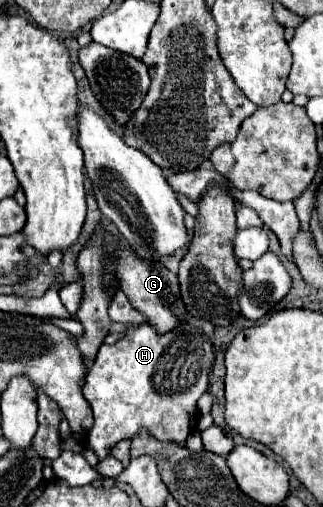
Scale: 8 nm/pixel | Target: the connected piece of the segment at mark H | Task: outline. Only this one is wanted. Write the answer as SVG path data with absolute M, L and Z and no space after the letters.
M141 324L133 328L127 338L99 348L99 354L85 376L83 394L91 404L95 422L89 434L85 434L87 448L91 448L99 460L111 454L111 448L125 438L133 438L133 434L147 430L153 438L161 442L185 442L185 438L193 432L197 424L197 400L209 386L209 368L213 364L213 346L211 340L195 326L179 326L163 336L159 336L149 324Z

